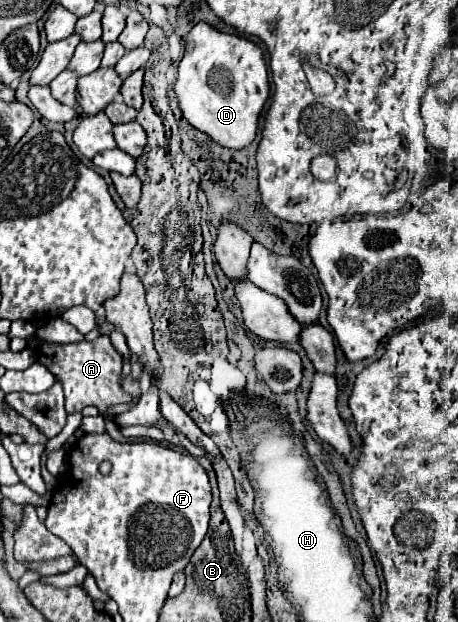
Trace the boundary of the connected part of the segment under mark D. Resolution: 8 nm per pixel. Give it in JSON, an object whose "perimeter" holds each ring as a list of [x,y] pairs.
{"perimeter":[[[200,21],[186,33],[184,57],[178,63],[174,95],[182,115],[218,145],[242,149],[254,141],[258,115],[270,95],[268,69],[260,47],[248,39],[222,33]]]}

